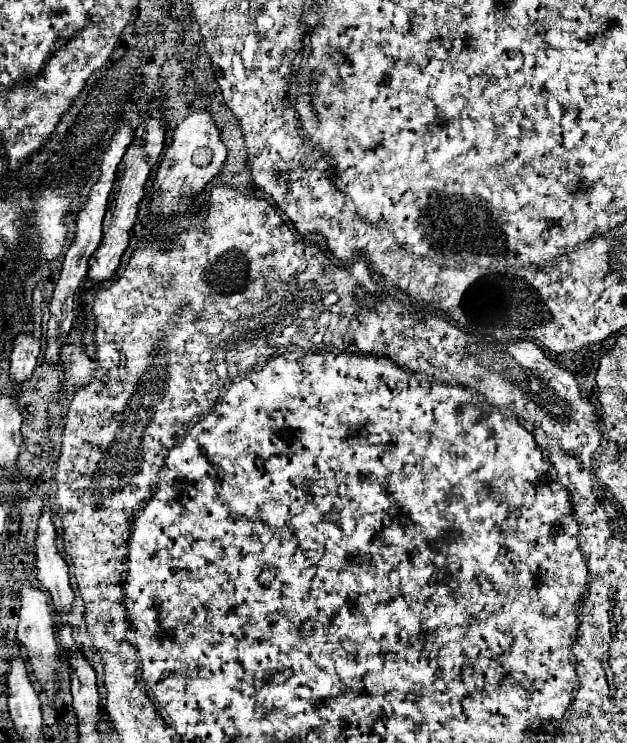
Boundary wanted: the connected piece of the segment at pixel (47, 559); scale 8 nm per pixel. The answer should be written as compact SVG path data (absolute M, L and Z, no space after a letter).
M44 506L38 520L36 534L36 578L44 590L50 592L56 610L66 612L74 602L68 582L68 566L56 548L56 530L52 524L52 510Z

